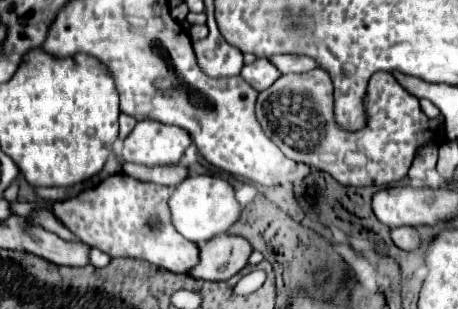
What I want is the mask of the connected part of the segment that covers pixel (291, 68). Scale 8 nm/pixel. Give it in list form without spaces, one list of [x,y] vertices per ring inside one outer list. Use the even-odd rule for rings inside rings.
[[[274,55],[270,61],[282,71],[282,73],[306,73],[310,69],[316,69],[316,61],[306,55]]]

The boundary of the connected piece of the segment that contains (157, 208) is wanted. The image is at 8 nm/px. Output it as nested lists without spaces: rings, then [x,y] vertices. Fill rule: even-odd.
[[[114,173],[72,199],[56,201],[52,205],[52,213],[80,241],[108,253],[110,257],[144,259],[172,273],[188,273],[188,269],[196,267],[200,247],[176,233],[168,209],[170,195],[172,187],[136,181],[126,173]]]

